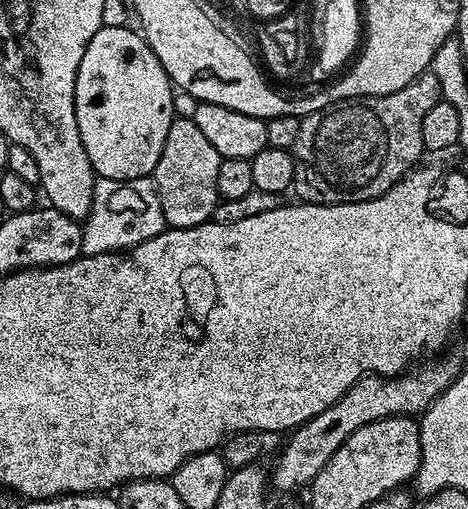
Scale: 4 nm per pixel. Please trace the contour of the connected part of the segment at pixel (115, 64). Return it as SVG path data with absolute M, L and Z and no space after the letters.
M106 24L93 36L75 79L75 119L97 177L130 181L152 174L175 116L174 92L173 82L140 32Z

